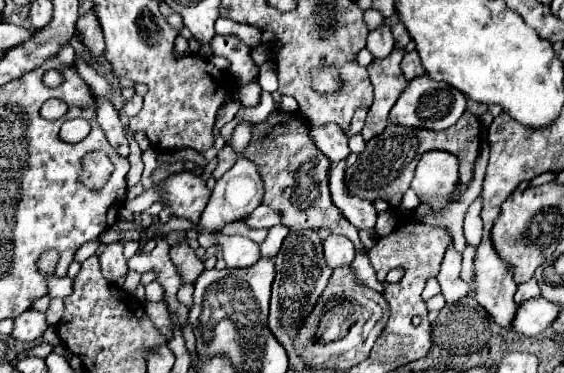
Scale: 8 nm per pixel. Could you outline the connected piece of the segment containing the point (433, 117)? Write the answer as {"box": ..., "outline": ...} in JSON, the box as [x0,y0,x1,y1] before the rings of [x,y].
{"box":[390,76,466,130],"outline":[[[420,76],[408,82],[408,88],[400,94],[398,102],[390,112],[390,122],[408,128],[426,128],[426,130],[444,130],[450,128],[466,110],[466,96],[456,88],[450,88],[446,82],[434,82],[430,76]]]}

